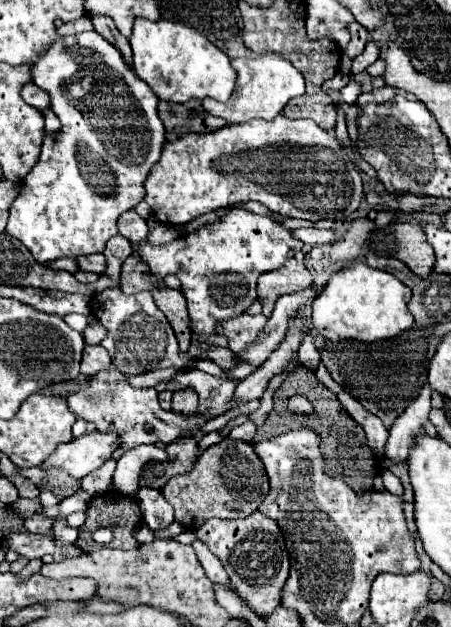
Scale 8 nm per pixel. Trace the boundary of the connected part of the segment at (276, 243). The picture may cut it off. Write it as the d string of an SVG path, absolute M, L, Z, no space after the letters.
M232 206L214 224L200 226L194 234L180 236L170 244L156 246L142 240L138 244L138 254L148 262L156 278L164 278L168 274L178 276L182 282L182 294L188 300L194 332L212 336L218 320L246 312L246 308L256 300L258 276L268 270L278 270L302 246L304 244L276 218L258 216L240 206Z

